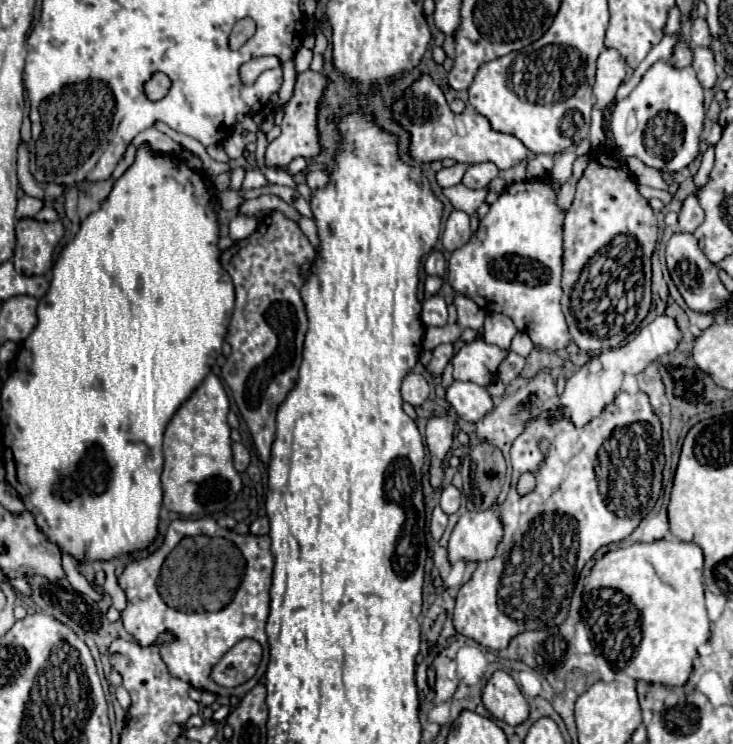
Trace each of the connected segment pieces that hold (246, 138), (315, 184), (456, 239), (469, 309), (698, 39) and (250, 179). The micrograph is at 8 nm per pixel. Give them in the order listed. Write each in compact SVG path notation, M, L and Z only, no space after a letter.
M248 132L248 134L233 133L222 141L222 147L230 158L240 158L246 146L254 142L256 142L256 132Z
M310 172L308 176L306 176L306 182L308 182L308 186L310 186L310 190L320 190L320 188L324 188L326 184L328 184L328 174L326 172Z
M452 210L452 214L446 220L444 232L442 232L442 246L448 252L454 252L456 248L462 248L472 236L470 230L470 216L460 210Z
M456 296L454 304L458 308L458 324L462 328L472 328L472 330L480 330L484 324L486 314L478 308L478 304L466 296Z
M696 18L696 20L692 22L690 40L692 40L692 44L696 44L696 46L710 48L710 44L712 44L712 36L710 36L710 30L708 30L708 24L706 24L704 18Z
M248 170L246 172L246 176L244 176L244 188L246 190L250 190L250 188L262 188L262 186L266 186L268 184L268 180L264 178L264 174L260 172L260 170Z

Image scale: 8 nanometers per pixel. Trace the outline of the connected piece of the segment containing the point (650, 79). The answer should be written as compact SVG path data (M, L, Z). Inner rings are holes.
M658 60L658 62L642 76L640 84L630 92L630 96L624 98L624 100L620 100L620 102L616 104L616 108L614 108L614 112L612 112L612 136L614 136L614 143L619 149L619 158L621 160L624 159L624 161L630 156L640 158L644 164L654 166L654 168L660 168L660 170L664 170L664 172L680 172L682 168L686 168L686 166L698 156L698 144L700 144L702 126L704 126L704 90L702 90L702 86L700 86L698 78L696 78L696 72L694 72L690 66L688 66L688 68L674 68L674 66L670 66L668 62L664 62L664 60ZM648 122L652 124L652 130L646 130L646 124L648 124Z

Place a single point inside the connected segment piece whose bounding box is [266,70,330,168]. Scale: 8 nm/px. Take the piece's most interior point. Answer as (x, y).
(299, 137)

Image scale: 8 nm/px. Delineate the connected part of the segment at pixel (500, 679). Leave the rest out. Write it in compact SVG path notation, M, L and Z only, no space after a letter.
M502 670L488 680L482 692L482 702L494 718L510 726L522 724L530 714L530 706L522 696L518 684L512 680L508 672Z

